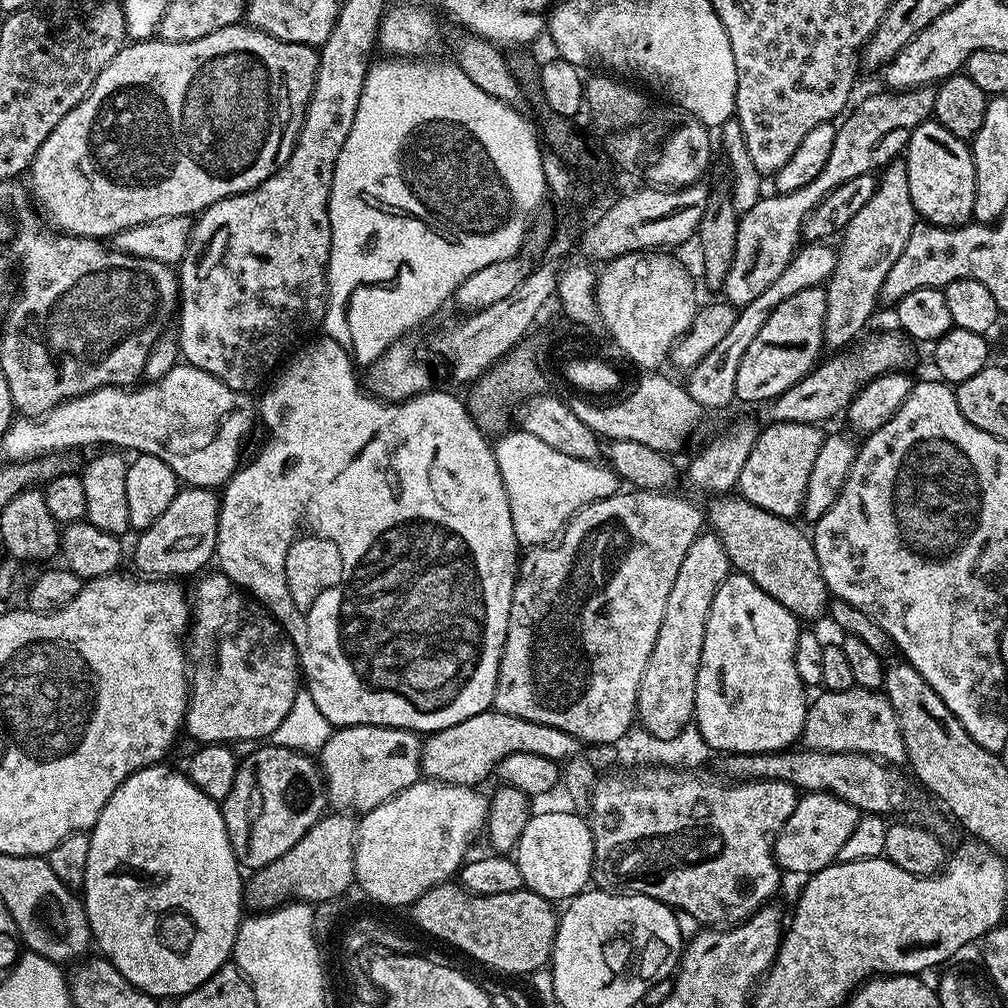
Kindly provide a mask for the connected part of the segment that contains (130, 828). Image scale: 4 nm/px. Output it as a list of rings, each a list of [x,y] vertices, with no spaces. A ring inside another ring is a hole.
[[[164,762],[152,764],[148,768],[130,774],[130,778],[126,778],[122,782],[122,786],[118,786],[118,790],[114,790],[114,794],[110,794],[110,802],[106,802],[102,814],[98,814],[98,822],[90,830],[88,838],[90,854],[86,858],[82,899],[95,947],[101,948],[99,951],[104,959],[112,963],[135,987],[148,992],[152,997],[179,998],[190,990],[202,986],[202,982],[206,982],[212,977],[222,965],[229,963],[242,919],[240,904],[242,908],[245,903],[245,881],[242,876],[240,880],[242,868],[230,846],[230,838],[226,834],[226,822],[220,813],[220,804],[211,800],[206,794],[202,794],[202,790],[198,790],[198,786],[194,786],[191,778],[181,769],[179,772],[178,769],[167,768],[166,765],[167,763]]]

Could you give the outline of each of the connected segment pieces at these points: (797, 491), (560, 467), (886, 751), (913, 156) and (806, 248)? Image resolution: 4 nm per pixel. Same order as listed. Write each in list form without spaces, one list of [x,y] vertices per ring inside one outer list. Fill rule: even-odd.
[[[802,422],[769,423],[764,427],[768,428],[759,429],[750,458],[746,458],[746,466],[742,466],[739,495],[762,510],[770,510],[770,514],[799,517],[804,506],[810,469],[814,467],[814,458],[818,458],[818,450],[822,450],[825,433],[815,424]]]
[[[508,430],[495,441],[494,451],[498,470],[502,474],[502,482],[506,486],[506,498],[510,502],[510,514],[514,522],[514,534],[517,545],[539,546],[553,543],[563,532],[568,521],[580,512],[587,504],[598,502],[602,498],[610,498],[621,491],[622,481],[611,468],[600,462],[572,458],[570,454],[562,454],[554,450],[554,446],[546,446],[534,434],[523,430]]]
[[[851,688],[830,692],[821,691],[817,700],[808,705],[804,719],[802,744],[814,752],[860,752],[892,766],[905,763],[904,739],[896,708],[883,691],[870,688]]]
[[[934,118],[920,124],[908,139],[906,163],[910,198],[921,221],[943,228],[958,228],[972,220],[974,210],[974,158],[971,147]]]
[[[828,242],[805,243],[788,263],[786,270],[782,270],[782,274],[774,278],[771,286],[762,290],[762,294],[758,294],[754,302],[737,311],[734,326],[730,326],[730,334],[726,334],[726,338],[722,338],[722,342],[718,342],[718,346],[714,346],[714,350],[710,350],[710,354],[706,354],[706,358],[702,358],[702,362],[698,362],[698,366],[694,366],[687,373],[686,387],[690,398],[694,398],[697,406],[704,410],[724,408],[728,403],[736,400],[738,366],[742,366],[742,358],[746,354],[746,349],[750,347],[750,342],[754,342],[758,330],[766,326],[766,318],[770,318],[773,310],[782,302],[786,302],[786,298],[794,298],[798,290],[821,287],[832,277],[838,252],[833,245],[832,248],[830,245],[831,243]]]

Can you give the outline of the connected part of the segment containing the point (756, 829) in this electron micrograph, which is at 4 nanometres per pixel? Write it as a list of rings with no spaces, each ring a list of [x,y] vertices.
[[[641,767],[636,777],[633,778],[633,774],[628,770],[612,770],[607,774],[601,775],[599,779],[595,781],[591,789],[591,813],[590,823],[592,825],[592,837],[594,838],[594,862],[592,863],[592,878],[591,883],[595,885],[597,889],[604,890],[608,889],[621,894],[635,894],[637,896],[649,896],[654,898],[658,902],[667,904],[669,908],[673,910],[679,910],[685,912],[688,916],[693,916],[694,919],[700,923],[700,926],[731,926],[734,924],[741,924],[742,921],[748,920],[758,909],[764,907],[765,904],[769,903],[773,899],[772,895],[780,888],[780,876],[782,877],[782,869],[776,862],[776,836],[782,830],[782,826],[786,826],[786,818],[790,818],[790,814],[794,814],[794,806],[798,799],[798,789],[793,784],[787,784],[781,780],[745,780],[743,782],[732,782],[729,783],[729,788],[723,788],[720,784],[711,784],[708,780],[703,780],[699,775],[701,774],[696,770],[673,770],[669,767]]]

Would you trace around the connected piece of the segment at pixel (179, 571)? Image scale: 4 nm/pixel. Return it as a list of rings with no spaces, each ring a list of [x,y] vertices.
[[[181,487],[174,502],[166,506],[162,518],[137,535],[140,537],[136,540],[136,549],[130,552],[130,560],[132,556],[136,563],[135,571],[148,578],[195,577],[203,573],[209,567],[207,564],[213,563],[216,554],[219,513],[220,496],[213,489]]]

